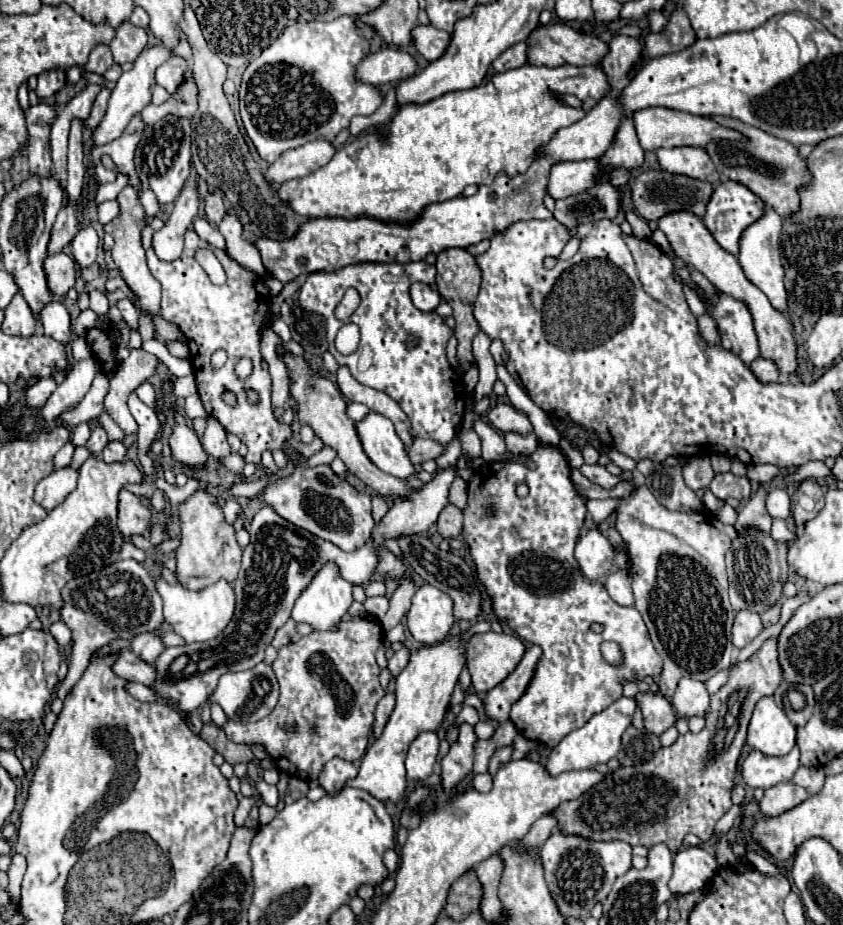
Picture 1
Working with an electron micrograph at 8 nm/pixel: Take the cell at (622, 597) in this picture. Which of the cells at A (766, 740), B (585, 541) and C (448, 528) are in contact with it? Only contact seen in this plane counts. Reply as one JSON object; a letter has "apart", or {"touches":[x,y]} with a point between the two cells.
{"A":"apart","B":{"touches":[608,574]},"C":"apart"}

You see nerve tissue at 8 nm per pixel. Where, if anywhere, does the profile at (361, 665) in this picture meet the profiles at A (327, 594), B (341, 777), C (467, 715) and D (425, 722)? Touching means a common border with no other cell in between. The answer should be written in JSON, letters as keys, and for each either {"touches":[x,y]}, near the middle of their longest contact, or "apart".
{"A":{"touches":[328,630]},"B":{"touches":[330,759]},"C":"apart","D":{"touches":[362,756]}}

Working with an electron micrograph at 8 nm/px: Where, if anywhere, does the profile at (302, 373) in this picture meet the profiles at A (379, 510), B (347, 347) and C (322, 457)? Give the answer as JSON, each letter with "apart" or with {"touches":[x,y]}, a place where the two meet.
{"A":{"touches":[381,496]},"B":"apart","C":{"touches":[333,448]}}

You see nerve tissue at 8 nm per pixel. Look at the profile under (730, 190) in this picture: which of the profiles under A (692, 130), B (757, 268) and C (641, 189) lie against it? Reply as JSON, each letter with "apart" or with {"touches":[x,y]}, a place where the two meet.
{"A":"apart","B":{"touches":[746,227]},"C":{"touches":[708,202]}}

